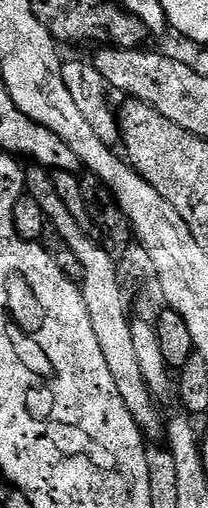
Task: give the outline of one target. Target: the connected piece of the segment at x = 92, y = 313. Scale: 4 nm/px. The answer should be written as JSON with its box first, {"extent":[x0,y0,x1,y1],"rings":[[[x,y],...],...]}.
{"extent":[26,167,164,438],"rings":[[[41,167],[26,169],[26,193],[40,203],[40,211],[44,211],[46,224],[56,232],[57,240],[67,245],[80,259],[80,267],[84,267],[84,275],[80,288],[84,295],[84,307],[88,307],[88,319],[92,319],[92,331],[96,331],[96,340],[100,343],[100,352],[108,363],[108,371],[112,371],[112,379],[116,383],[116,391],[120,391],[120,399],[124,399],[124,407],[132,415],[139,429],[147,438],[162,437],[164,433],[164,417],[158,414],[154,406],[155,394],[150,392],[148,383],[144,383],[144,374],[140,372],[140,362],[136,356],[136,347],[132,344],[132,314],[126,310],[126,297],[122,294],[123,278],[119,272],[119,262],[113,261],[106,248],[93,236],[89,237],[87,226],[76,223],[72,211],[64,207],[60,195],[56,195],[54,178]]]}

